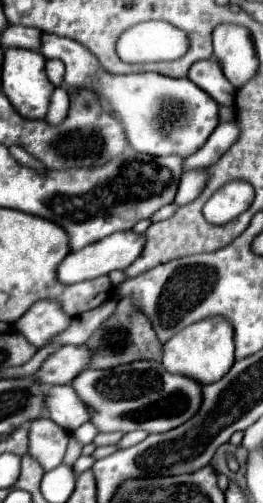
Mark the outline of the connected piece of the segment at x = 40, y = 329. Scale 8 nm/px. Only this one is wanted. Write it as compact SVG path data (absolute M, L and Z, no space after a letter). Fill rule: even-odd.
M37 302L29 314L25 314L17 324L17 332L21 332L29 344L41 348L45 342L65 330L71 322L71 316L65 316L57 302Z

